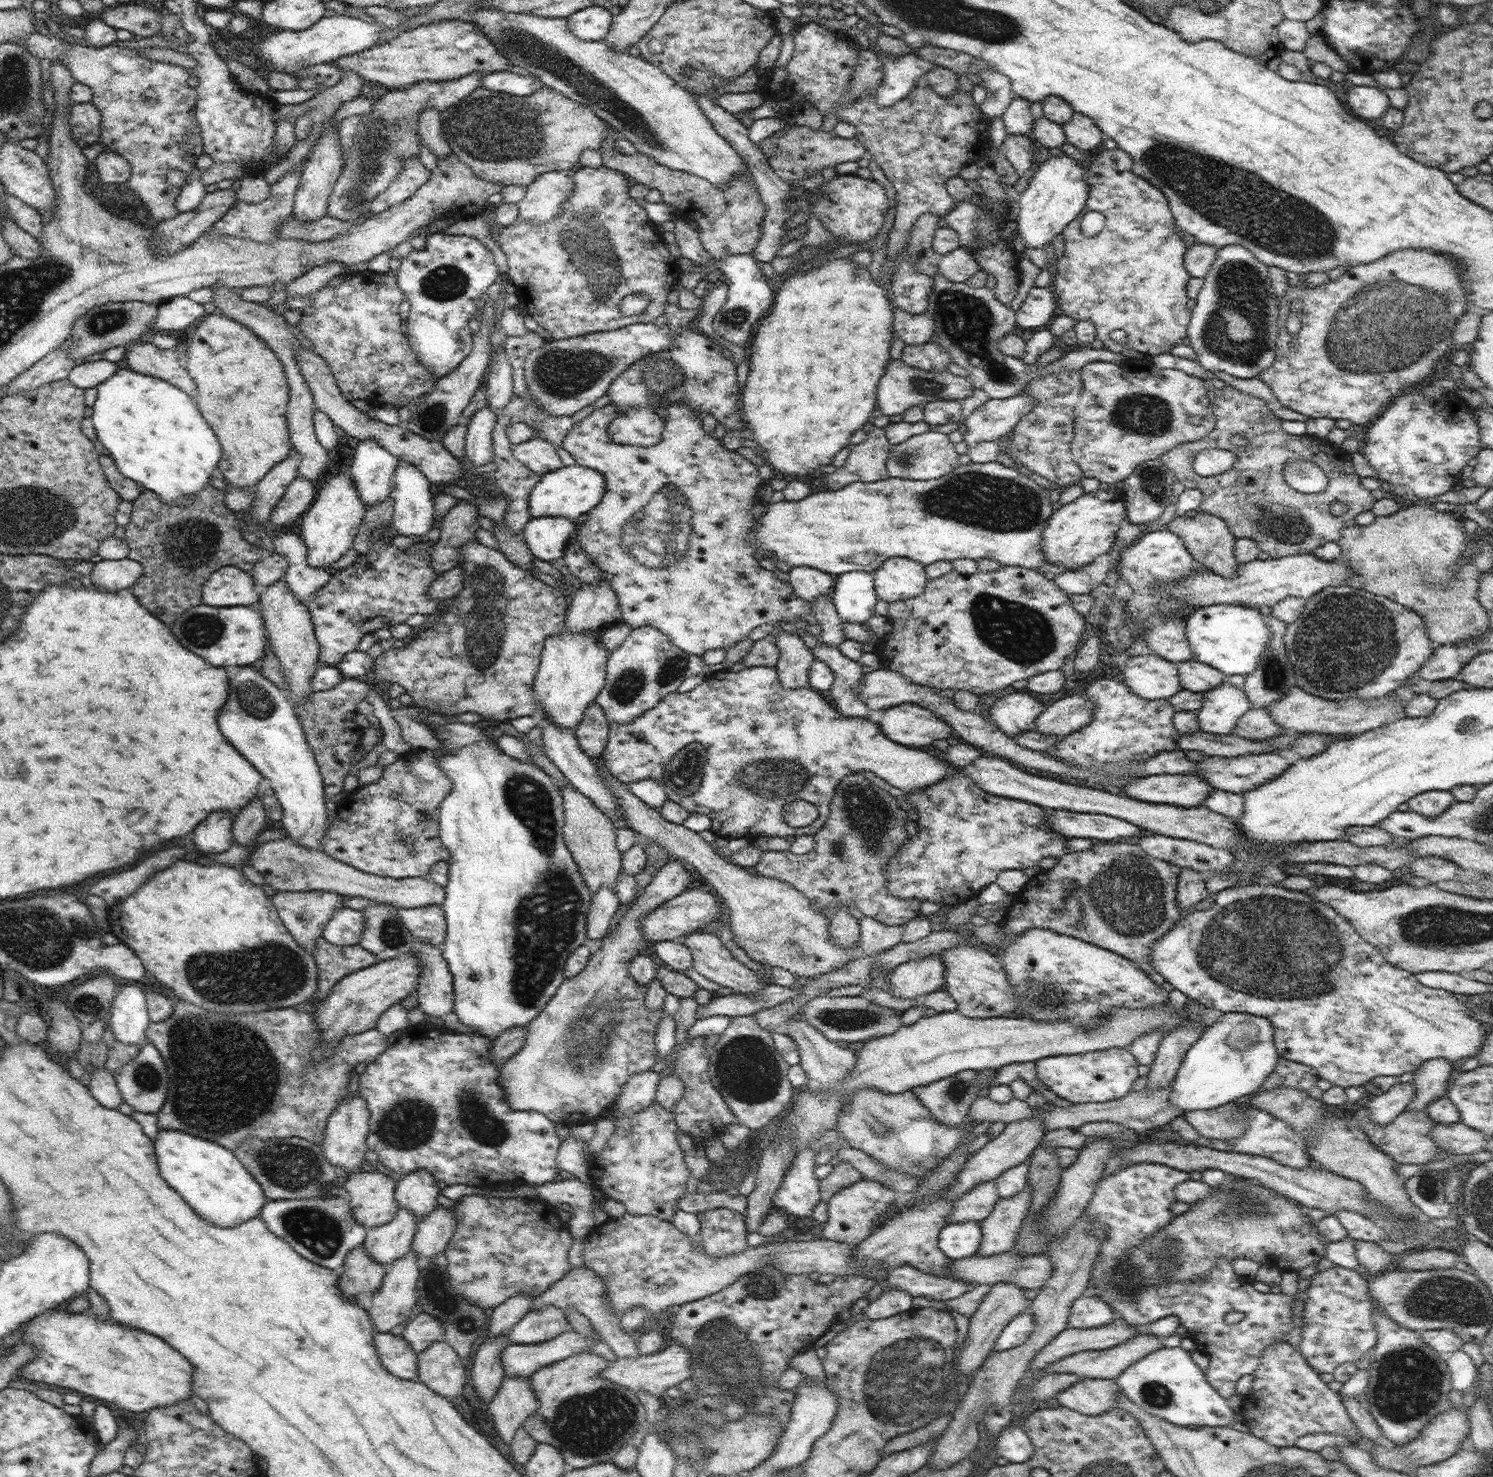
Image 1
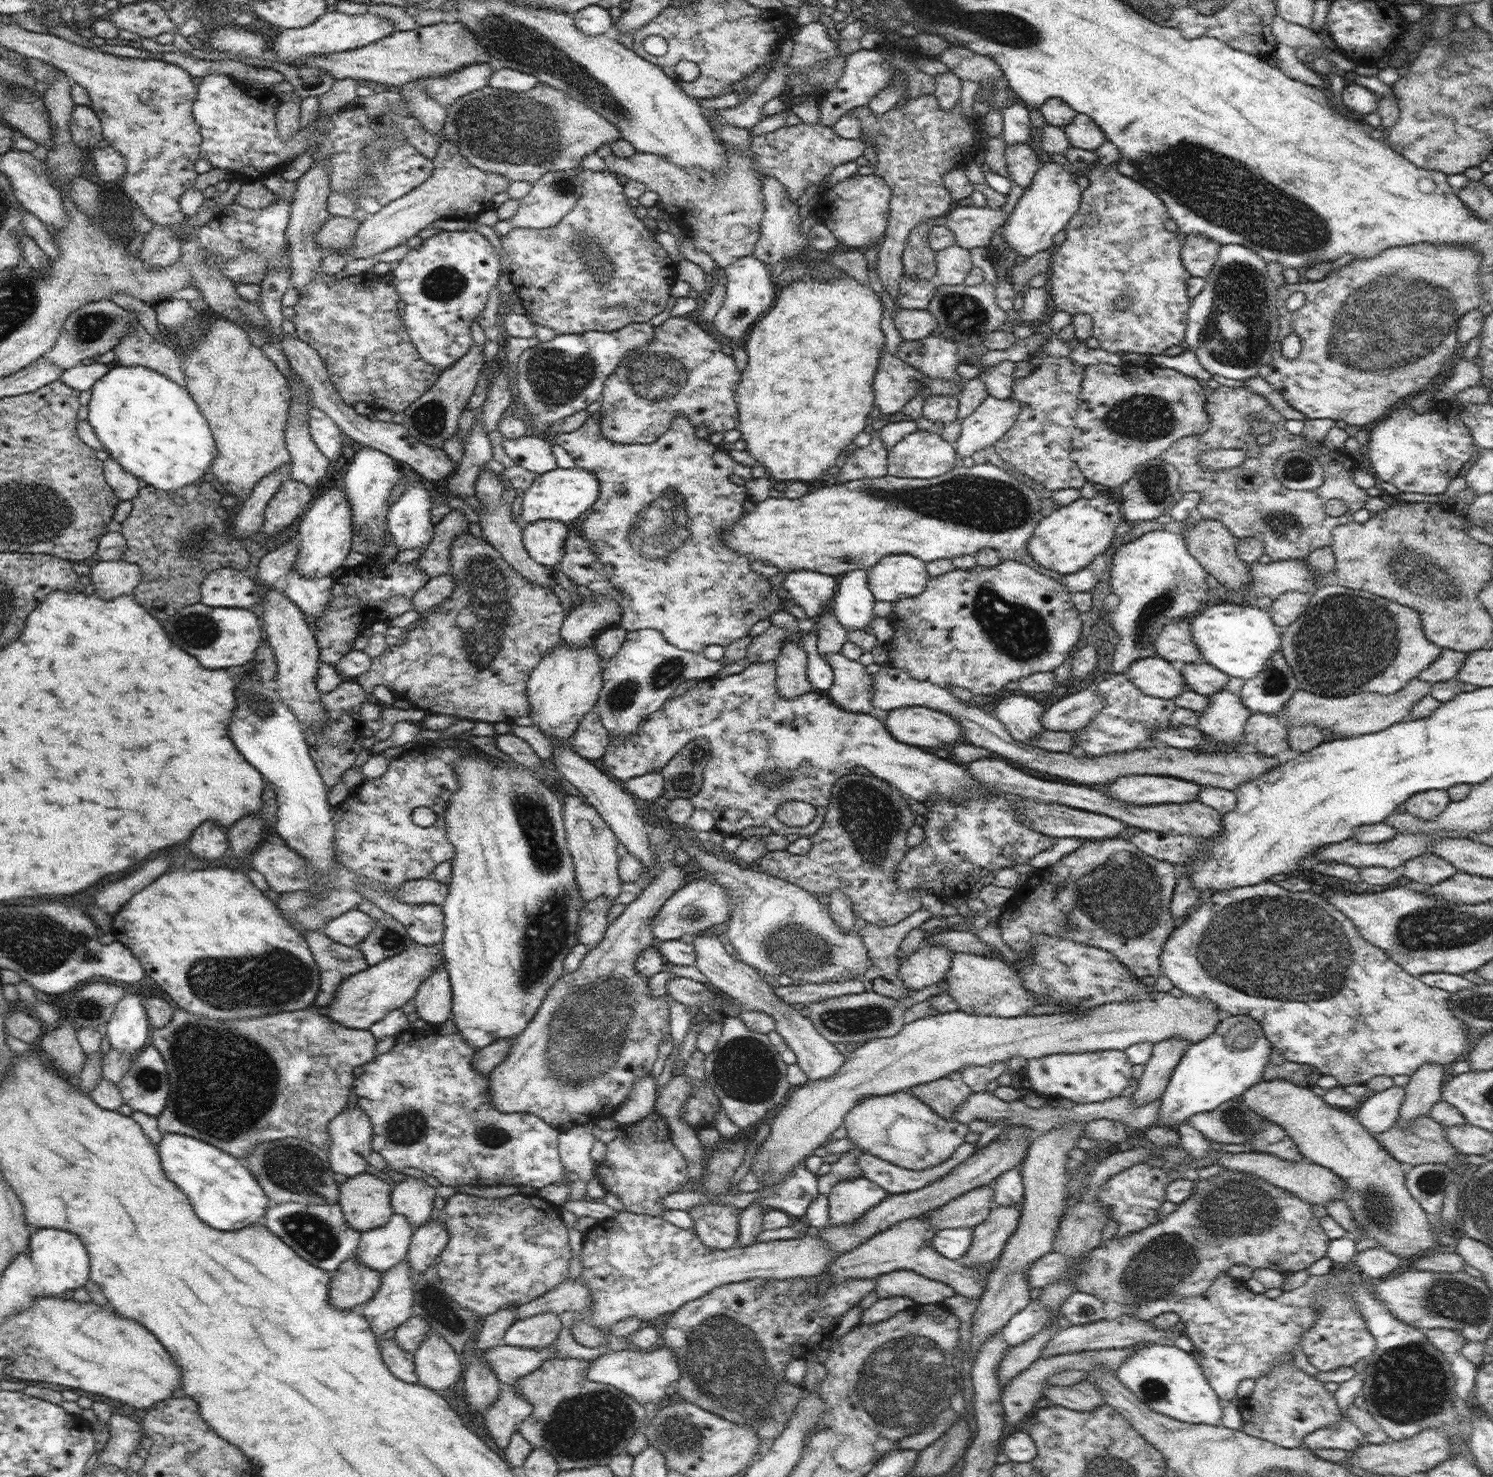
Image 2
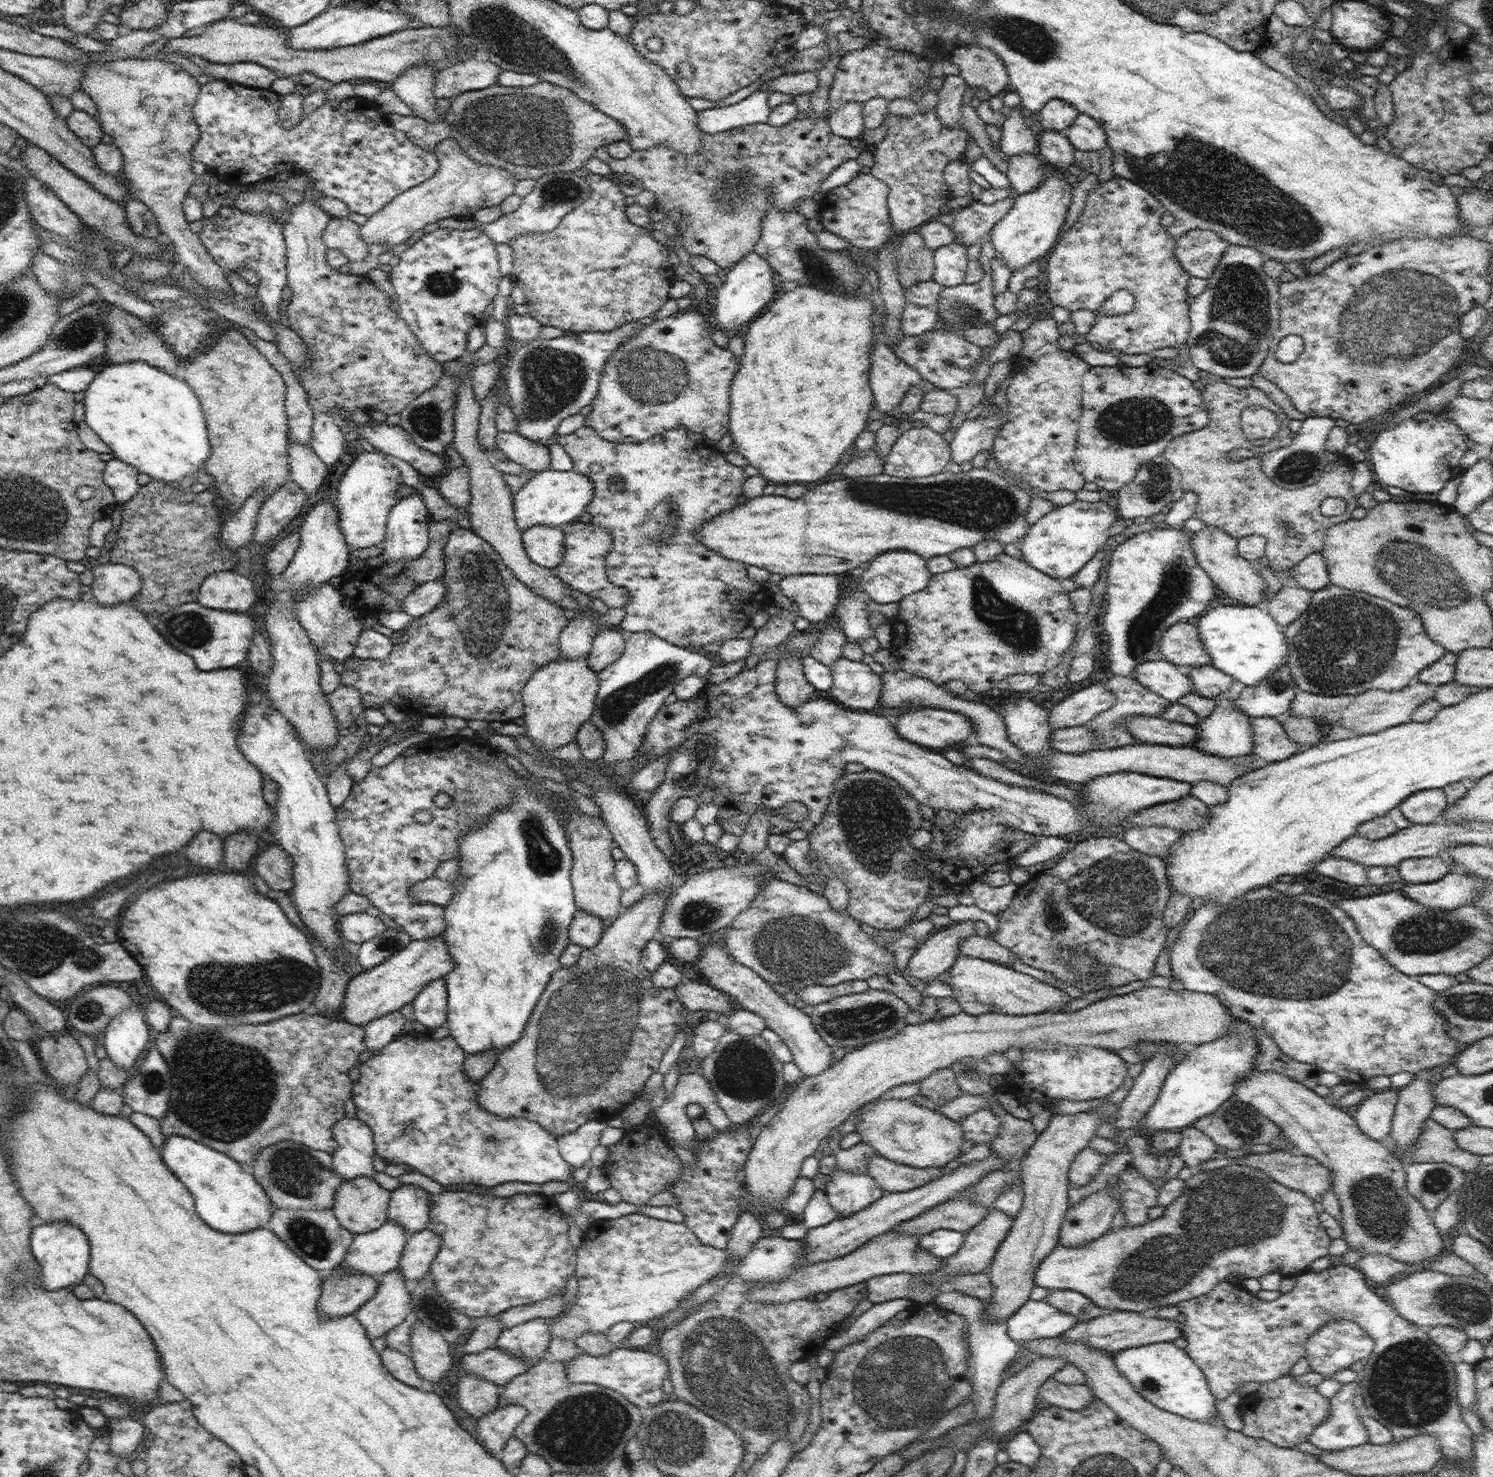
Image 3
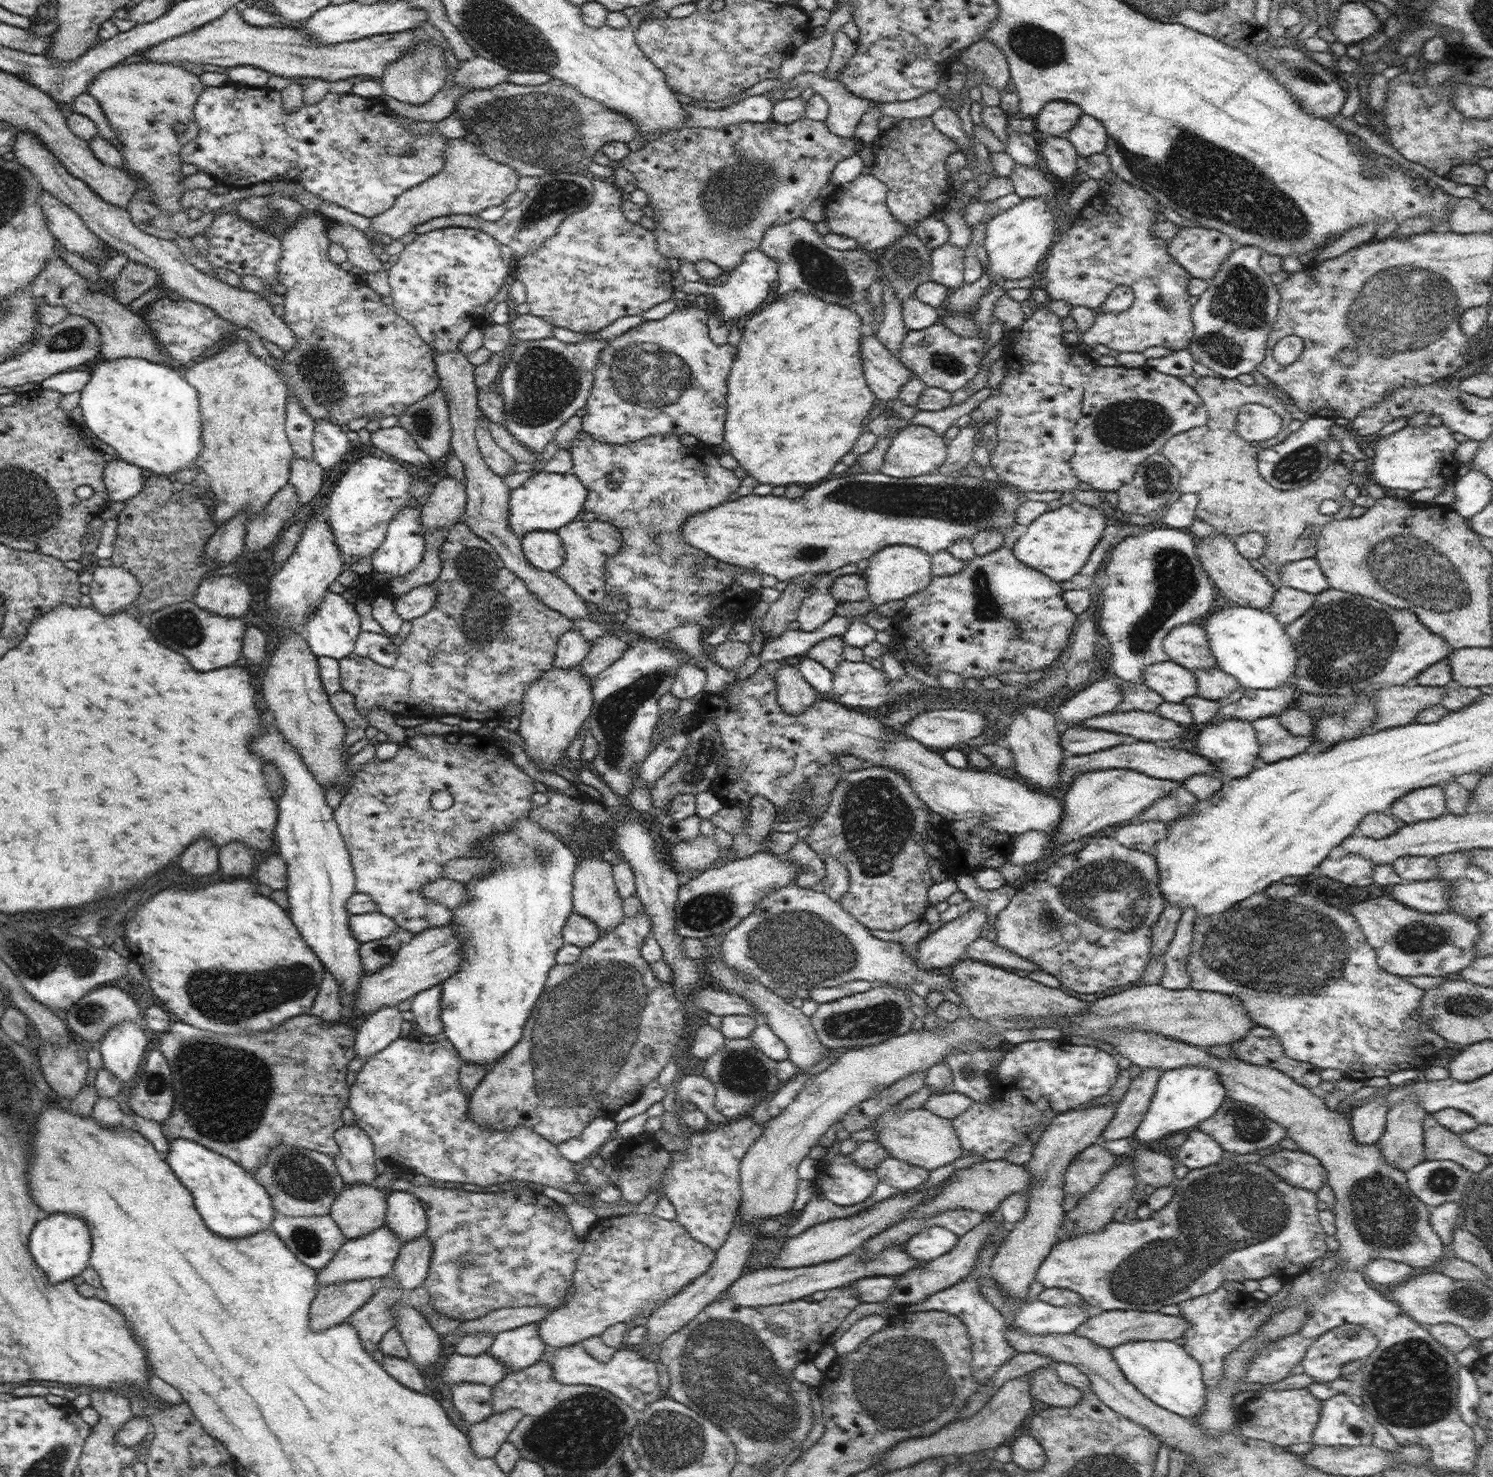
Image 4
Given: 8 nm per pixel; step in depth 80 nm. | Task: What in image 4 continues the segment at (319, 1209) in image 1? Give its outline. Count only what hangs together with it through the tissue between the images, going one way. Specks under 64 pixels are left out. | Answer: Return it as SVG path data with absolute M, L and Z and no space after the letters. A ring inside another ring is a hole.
M275 1213L270 1228L285 1242L285 1245L302 1263L314 1270L322 1270L334 1258L338 1249L347 1241L336 1221L328 1214L324 1216L291 1217Z

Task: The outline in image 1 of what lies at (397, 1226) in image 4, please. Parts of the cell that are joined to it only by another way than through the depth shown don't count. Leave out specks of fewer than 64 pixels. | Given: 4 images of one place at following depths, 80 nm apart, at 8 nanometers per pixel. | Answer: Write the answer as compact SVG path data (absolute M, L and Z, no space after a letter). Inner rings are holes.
M414 1170L395 1183L395 1199L402 1209L411 1210L419 1220L438 1207L441 1189L426 1170Z

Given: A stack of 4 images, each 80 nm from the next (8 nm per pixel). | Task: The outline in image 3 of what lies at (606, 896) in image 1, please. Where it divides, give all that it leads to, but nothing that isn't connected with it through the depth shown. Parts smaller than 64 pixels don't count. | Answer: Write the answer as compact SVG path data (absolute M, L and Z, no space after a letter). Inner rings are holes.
M577 910L574 914L568 938L572 944L578 944L583 949L592 949L598 945L607 924L600 922L594 914L588 914L586 910Z

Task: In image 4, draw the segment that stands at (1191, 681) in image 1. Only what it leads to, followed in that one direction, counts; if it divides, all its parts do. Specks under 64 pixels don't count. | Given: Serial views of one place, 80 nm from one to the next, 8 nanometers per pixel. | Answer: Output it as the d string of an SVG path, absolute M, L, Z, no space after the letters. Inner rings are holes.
M1219 667L1195 671L1197 680L1197 696L1207 700L1218 701L1228 698L1231 692L1240 687L1239 682L1231 674Z

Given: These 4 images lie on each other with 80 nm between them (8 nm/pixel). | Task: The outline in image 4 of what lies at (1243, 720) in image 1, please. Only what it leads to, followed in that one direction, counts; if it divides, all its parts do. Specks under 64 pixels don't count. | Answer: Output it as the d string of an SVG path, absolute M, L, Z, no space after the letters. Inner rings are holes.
M1276 716L1262 717L1251 722L1259 742L1259 756L1266 763L1275 763L1305 753L1314 747L1314 739L1294 736L1284 728Z

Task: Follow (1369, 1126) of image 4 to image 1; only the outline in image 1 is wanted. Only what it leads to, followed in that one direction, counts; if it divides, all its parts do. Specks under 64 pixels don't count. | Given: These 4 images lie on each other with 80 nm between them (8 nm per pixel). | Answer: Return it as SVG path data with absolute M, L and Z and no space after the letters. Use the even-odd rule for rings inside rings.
M1398 1083L1388 1091L1376 1095L1366 1106L1373 1121L1379 1125L1385 1125L1404 1112L1414 1097L1415 1086L1412 1083Z

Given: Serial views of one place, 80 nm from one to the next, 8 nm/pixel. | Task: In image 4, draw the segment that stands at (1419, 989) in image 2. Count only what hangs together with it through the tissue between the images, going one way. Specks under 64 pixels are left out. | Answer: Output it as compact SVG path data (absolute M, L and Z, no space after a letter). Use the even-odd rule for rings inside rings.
M1258 893L1238 902L1238 904L1228 908L1222 914L1214 914L1210 917L1195 917L1193 926L1192 948L1188 956L1188 975L1192 979L1190 986L1196 990L1208 990L1216 993L1235 996L1241 1000L1245 1013L1260 1026L1270 1028L1272 1033L1278 1037L1282 1043L1282 1049L1286 1056L1299 1060L1300 1062L1310 1062L1318 1066L1321 1070L1325 1068L1334 1068L1340 1070L1346 1079L1362 1080L1372 1078L1373 1076L1390 1076L1398 1070L1424 1070L1430 1066L1437 1058L1441 1058L1448 1048L1448 1041L1442 1036L1438 1036L1434 1030L1423 1023L1422 1019L1417 1019L1421 1000L1425 990L1416 987L1414 984L1406 981L1404 977L1396 977L1388 974L1378 966L1376 951L1366 941L1359 923L1352 917L1350 912L1338 910L1336 906L1330 906L1328 902L1312 896L1294 896L1290 899L1272 899L1266 896L1266 893Z

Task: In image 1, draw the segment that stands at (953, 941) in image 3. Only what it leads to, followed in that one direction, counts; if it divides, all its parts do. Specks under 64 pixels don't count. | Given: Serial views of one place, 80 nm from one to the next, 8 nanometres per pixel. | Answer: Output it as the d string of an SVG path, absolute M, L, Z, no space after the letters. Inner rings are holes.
M929 954L922 959L912 959L899 965L890 973L889 993L896 998L924 998L931 992L943 989L944 979L944 959L940 954Z

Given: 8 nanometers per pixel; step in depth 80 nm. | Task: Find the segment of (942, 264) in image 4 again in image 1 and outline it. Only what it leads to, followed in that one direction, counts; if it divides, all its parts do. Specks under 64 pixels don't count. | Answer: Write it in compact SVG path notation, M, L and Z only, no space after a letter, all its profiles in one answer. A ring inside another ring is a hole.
M962 246L948 254L937 255L935 261L939 271L955 283L966 283L981 269L972 253Z

